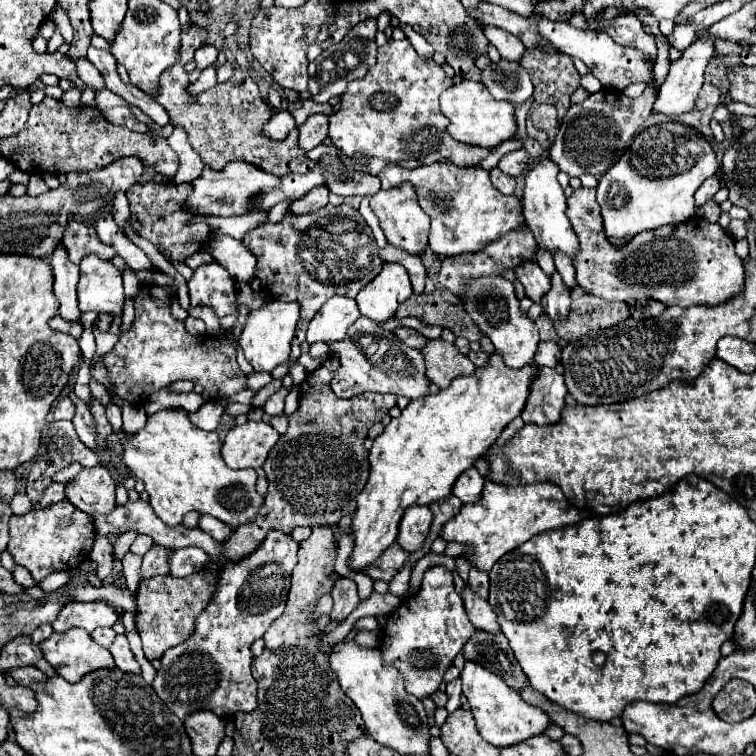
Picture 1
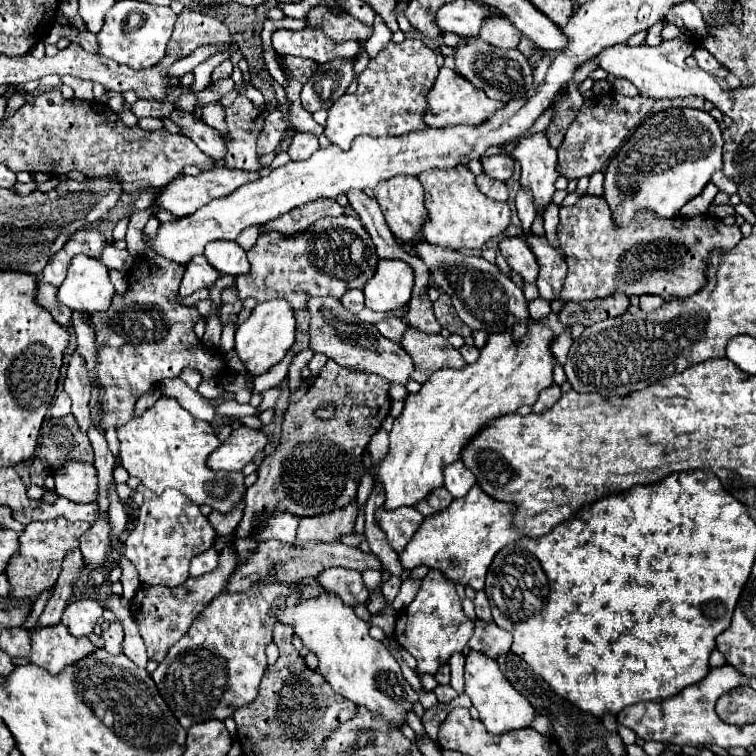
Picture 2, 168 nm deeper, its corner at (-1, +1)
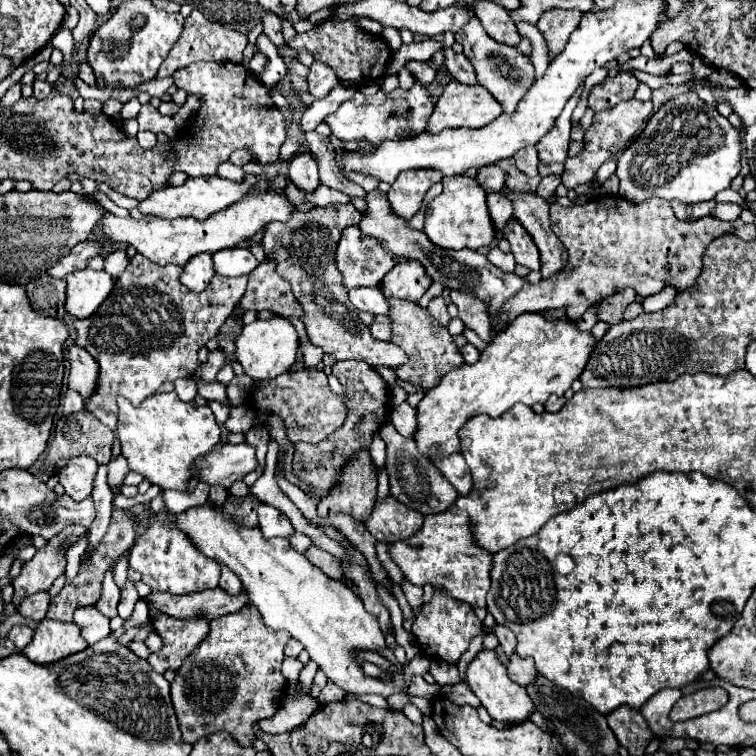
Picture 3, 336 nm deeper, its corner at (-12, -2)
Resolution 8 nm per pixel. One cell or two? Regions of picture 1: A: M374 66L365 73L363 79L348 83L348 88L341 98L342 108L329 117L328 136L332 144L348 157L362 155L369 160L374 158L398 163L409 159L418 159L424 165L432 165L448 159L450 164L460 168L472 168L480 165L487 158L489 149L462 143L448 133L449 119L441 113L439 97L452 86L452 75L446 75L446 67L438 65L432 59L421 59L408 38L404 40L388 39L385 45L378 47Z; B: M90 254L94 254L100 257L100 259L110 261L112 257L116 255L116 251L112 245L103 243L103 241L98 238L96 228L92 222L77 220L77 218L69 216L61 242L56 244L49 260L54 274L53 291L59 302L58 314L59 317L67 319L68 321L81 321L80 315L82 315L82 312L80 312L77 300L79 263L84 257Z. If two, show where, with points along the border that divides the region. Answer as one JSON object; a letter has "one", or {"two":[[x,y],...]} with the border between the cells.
{"A":"one","B":{"two":[[61,241],[65,246],[67,256],[78,264]]}}

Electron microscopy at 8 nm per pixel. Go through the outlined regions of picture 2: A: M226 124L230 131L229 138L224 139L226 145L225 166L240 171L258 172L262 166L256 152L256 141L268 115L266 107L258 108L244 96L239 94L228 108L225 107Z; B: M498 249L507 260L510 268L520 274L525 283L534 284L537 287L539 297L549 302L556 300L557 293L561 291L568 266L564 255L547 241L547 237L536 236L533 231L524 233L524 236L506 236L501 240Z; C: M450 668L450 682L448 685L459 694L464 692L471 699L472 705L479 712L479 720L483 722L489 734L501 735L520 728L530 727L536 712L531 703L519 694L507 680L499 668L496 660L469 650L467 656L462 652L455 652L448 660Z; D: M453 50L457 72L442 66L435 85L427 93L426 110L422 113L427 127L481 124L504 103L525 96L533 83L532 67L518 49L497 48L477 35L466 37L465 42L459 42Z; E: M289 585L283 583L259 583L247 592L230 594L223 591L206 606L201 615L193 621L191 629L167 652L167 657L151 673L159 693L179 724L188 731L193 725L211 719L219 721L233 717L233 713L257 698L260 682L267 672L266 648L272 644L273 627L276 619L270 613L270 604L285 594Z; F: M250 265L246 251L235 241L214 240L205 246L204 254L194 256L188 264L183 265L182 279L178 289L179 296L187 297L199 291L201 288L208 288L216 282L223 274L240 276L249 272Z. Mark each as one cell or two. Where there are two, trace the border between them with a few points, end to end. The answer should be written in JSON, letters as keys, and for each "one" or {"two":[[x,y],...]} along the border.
{"A":"one","B":{"two":[[524,236],[525,242],[538,264],[539,269],[534,283]]},"C":{"two":[[466,656],[463,665],[464,691]]},"D":{"two":[[457,71],[474,87],[479,87],[490,98],[500,100],[503,103]]},"E":"one","F":{"two":[[201,255],[211,264],[221,274]]}}

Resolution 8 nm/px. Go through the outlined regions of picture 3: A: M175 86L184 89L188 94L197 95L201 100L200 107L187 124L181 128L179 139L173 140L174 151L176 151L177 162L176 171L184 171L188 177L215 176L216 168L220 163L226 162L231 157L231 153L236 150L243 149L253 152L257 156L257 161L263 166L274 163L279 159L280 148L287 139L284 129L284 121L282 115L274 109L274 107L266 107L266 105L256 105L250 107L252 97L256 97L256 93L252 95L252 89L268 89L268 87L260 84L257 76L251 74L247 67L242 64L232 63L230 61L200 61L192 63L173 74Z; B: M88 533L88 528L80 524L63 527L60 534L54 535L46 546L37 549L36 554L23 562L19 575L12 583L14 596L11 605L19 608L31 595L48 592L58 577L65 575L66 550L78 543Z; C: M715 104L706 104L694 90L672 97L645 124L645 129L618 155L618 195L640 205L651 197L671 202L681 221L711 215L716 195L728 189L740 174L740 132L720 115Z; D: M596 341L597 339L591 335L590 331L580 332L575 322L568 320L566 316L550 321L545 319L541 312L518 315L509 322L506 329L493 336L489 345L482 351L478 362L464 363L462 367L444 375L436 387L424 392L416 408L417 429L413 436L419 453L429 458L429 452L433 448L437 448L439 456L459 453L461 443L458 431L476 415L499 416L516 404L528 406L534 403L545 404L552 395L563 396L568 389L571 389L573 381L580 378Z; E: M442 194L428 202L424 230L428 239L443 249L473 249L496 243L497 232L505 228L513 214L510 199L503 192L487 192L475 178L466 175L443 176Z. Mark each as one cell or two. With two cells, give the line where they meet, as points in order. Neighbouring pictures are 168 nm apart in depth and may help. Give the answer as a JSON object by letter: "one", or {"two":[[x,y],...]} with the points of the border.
{"A":"one","B":"one","C":{"two":[[713,199],[691,204],[683,204],[678,201],[671,202]]},"D":"one","E":{"two":[[487,192],[485,201],[488,213],[497,231]]}}

